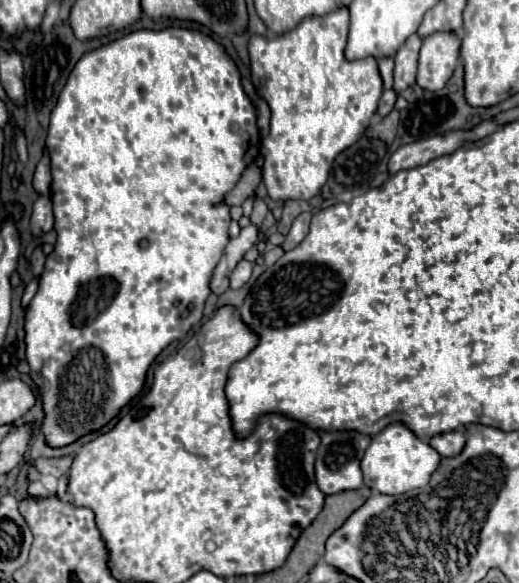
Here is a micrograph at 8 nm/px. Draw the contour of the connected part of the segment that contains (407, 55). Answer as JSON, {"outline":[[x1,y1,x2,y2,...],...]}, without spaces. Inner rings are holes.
{"outline":[[411,35,407,43,395,53,395,83,393,83,395,91,403,91,415,83,419,49,421,49,421,37]]}

